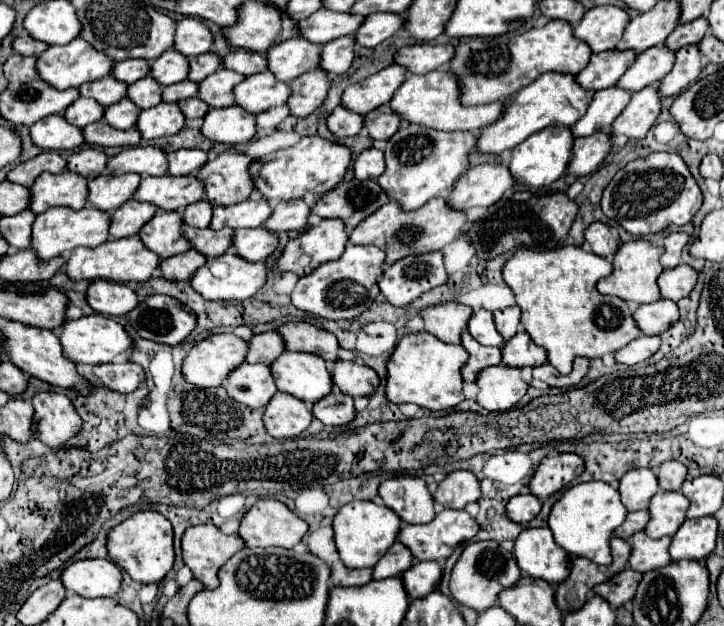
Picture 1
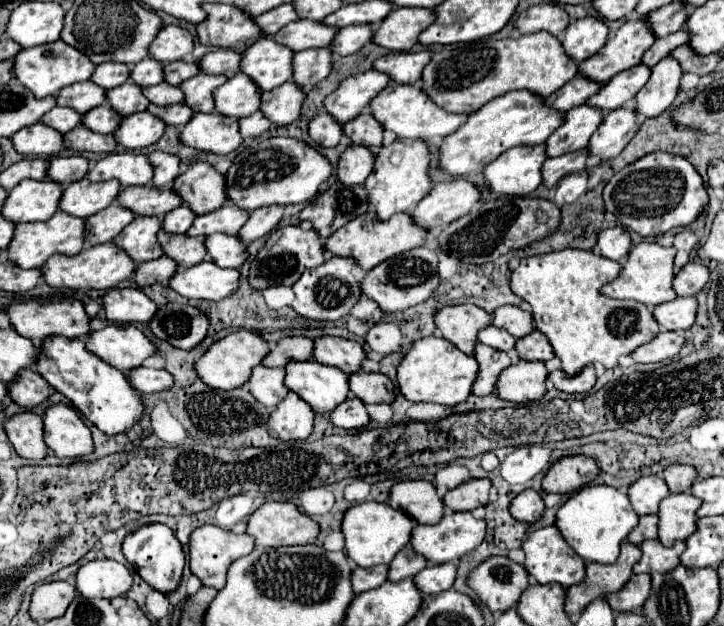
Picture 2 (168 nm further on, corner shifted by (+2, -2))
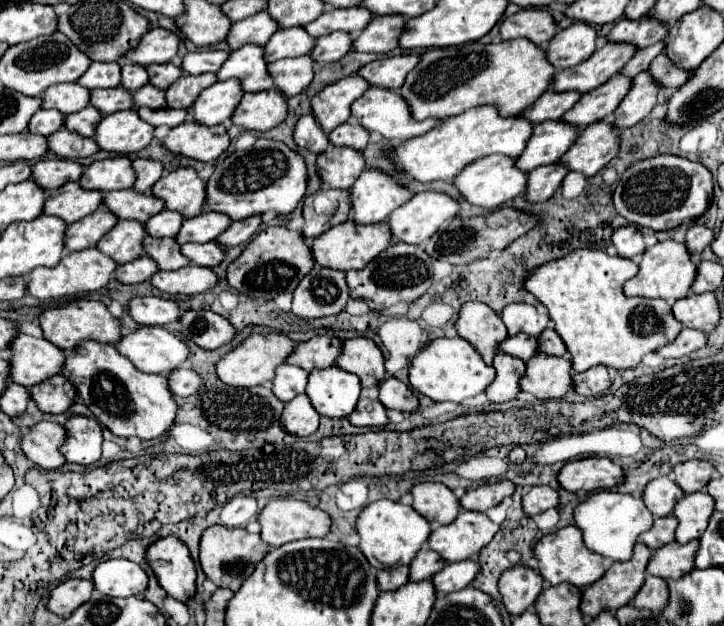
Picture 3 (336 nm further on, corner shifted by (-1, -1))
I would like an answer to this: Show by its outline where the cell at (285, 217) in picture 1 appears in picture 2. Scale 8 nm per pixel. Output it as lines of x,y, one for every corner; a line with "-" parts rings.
284,206
256,208
254,212
250,212
250,220
238,232
240,240
244,244
252,244
254,240
260,240
260,238
268,236
274,228
278,228
282,216
284,216

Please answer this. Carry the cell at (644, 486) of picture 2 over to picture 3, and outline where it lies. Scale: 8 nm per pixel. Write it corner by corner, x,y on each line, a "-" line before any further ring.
659,477
647,483
643,491
643,501
649,507
649,511
657,517
669,517
673,515
673,507
679,499
685,497
685,491
677,487
677,483
671,477

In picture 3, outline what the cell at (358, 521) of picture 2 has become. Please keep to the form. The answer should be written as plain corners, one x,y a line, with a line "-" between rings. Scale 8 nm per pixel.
381,499
371,505
367,505
359,519
357,519
357,531
361,535
361,551
369,559
371,565
383,565
395,567
395,565
409,565
415,555
419,553
421,545
429,539
431,535
431,525
429,521
419,515
413,507
407,507
403,503
395,503
391,499

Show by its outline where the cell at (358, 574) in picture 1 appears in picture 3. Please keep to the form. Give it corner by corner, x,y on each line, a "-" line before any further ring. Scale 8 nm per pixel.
401,565
401,567
393,567
393,569
383,569
377,575
377,583
381,591
395,591
399,587
403,587
405,583
409,583
409,567

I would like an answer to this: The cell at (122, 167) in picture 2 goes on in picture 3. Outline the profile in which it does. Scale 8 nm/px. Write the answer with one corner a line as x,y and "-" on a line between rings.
113,157
95,161
89,167
85,167
79,185
89,191
115,191
115,189
131,189
133,187
133,169
129,167
127,157

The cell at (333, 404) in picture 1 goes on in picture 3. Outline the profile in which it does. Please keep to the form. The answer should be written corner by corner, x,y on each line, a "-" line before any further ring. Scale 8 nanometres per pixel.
359,399
353,415
349,415
351,425
357,427
383,427
389,423
387,409
383,413
383,405
373,399

